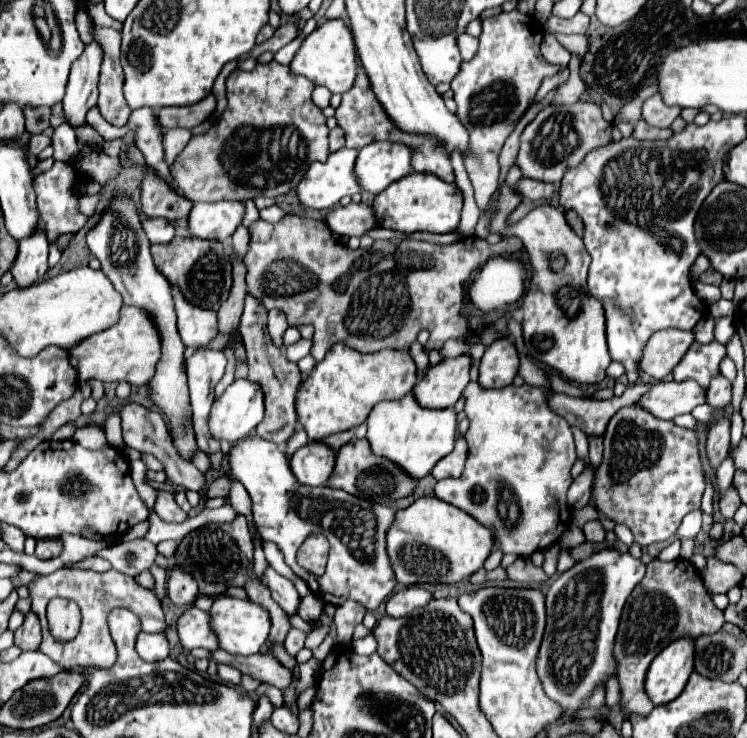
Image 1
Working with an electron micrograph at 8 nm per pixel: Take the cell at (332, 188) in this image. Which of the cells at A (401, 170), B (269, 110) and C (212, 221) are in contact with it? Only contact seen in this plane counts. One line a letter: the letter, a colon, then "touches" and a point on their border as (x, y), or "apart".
A: touches (353, 173)
B: touches (309, 166)
C: apart

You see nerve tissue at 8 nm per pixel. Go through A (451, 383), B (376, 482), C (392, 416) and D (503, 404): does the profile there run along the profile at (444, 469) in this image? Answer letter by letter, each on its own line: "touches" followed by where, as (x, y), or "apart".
A: apart
B: apart
C: touches (441, 458)
D: touches (464, 465)

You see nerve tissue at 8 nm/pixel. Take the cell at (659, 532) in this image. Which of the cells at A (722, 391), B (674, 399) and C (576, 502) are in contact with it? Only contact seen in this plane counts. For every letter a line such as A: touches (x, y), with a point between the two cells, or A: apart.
A: apart
B: touches (652, 413)
C: touches (592, 486)

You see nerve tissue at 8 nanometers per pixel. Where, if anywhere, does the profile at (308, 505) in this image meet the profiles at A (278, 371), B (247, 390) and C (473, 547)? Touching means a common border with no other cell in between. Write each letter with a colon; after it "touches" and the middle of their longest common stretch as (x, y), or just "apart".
A: touches (268, 439)
B: touches (241, 440)
C: touches (387, 550)

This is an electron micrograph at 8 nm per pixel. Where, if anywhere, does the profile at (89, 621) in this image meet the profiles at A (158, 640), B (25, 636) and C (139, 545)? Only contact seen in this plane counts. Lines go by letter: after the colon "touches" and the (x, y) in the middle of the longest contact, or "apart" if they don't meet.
A: touches (152, 632)
B: touches (40, 627)
C: touches (122, 573)

